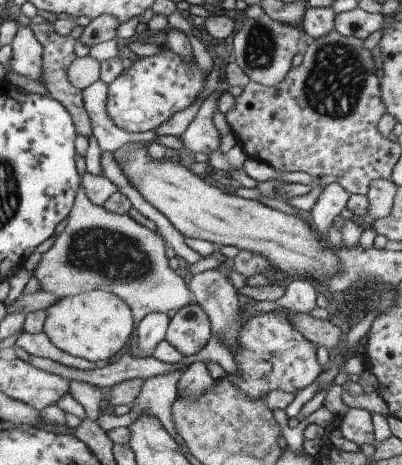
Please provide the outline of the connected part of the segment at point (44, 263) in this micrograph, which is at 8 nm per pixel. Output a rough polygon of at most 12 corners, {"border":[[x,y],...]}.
{"border":[[82,187],[33,275],[150,313],[196,302],[168,243]]}

